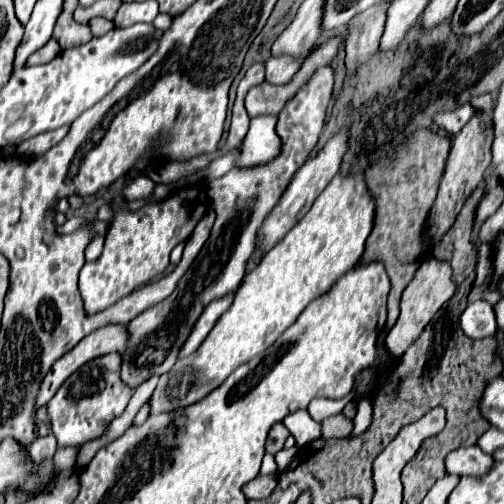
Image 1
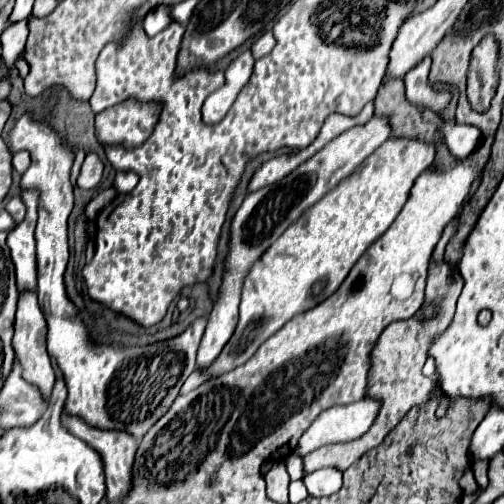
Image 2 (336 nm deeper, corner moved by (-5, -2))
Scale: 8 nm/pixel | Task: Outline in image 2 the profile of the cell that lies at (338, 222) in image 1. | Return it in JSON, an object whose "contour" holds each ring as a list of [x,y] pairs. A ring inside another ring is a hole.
{"contour":[[[385,140],[347,180],[321,198],[301,222],[259,258],[243,286],[239,324],[213,364],[201,374],[217,378],[245,364],[257,348],[293,316],[303,314],[327,300],[345,280],[359,256],[379,240],[401,212],[415,178],[433,162],[435,146],[421,140]]]}

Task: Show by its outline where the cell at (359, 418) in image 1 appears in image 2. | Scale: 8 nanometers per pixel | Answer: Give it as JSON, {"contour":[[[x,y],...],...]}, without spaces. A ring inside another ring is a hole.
{"contour":[[[319,468],[305,476],[305,486],[311,496],[329,496],[341,488],[343,472],[337,468]]]}

